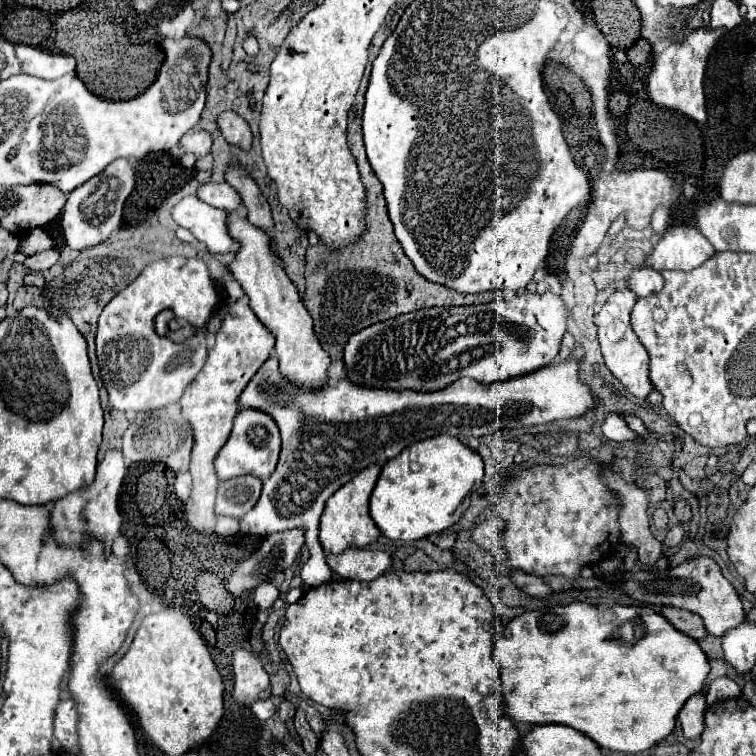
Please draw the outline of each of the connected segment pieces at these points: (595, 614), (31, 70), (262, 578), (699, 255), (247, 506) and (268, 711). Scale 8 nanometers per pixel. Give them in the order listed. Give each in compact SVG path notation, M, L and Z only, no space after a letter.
M571 603L571 605L563 605L563 607L551 607L545 611L525 611L523 615L511 619L507 623L507 627L503 629L503 633L495 639L493 645L493 655L495 661L499 665L499 679L501 679L501 695L503 695L503 703L505 703L505 713L509 719L513 721L521 721L521 723L531 723L531 725L547 725L547 723L559 723L559 725L569 725L581 733L585 733L587 737L591 737L597 745L601 745L603 749L609 751L621 751L627 755L633 753L641 753L647 751L649 747L657 745L661 739L665 739L673 727L675 727L675 717L681 711L683 703L697 691L703 689L703 681L709 673L709 663L705 653L701 651L699 643L695 639L691 639L689 635L677 631L661 613L655 613L649 607L621 607L621 605L587 605L587 603Z
M15 45L15 55L23 67L23 73L33 77L57 79L75 71L75 57L71 55L43 53L31 45Z
M289 529L269 535L259 547L259 551L255 551L235 569L235 573L227 581L229 593L241 595L245 591L251 591L257 585L269 581L273 573L291 567L303 543L305 531L301 529Z
M679 225L671 227L667 235L655 245L651 255L645 259L645 267L665 271L665 269L681 269L691 271L705 263L715 249L701 235L697 227Z
M253 475L233 477L219 485L217 491L217 515L227 515L241 519L247 511L251 511L261 495L261 479Z
M271 699L257 701L257 703L253 703L251 709L257 715L257 719L261 719L261 721L267 721L267 719L271 719L275 715L275 705L271 703Z

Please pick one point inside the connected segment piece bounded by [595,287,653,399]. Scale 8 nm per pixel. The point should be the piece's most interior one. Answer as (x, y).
(624, 354)

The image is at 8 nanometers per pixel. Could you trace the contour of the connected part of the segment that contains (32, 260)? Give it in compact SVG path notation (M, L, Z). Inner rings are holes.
M59 249L43 251L43 253L27 257L23 261L23 267L25 267L25 271L47 271L57 263L57 259L59 259Z

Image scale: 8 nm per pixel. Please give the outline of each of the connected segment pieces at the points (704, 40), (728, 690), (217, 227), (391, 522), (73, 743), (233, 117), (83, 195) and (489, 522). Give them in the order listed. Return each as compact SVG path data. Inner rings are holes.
M695 29L683 41L671 43L663 53L653 55L651 73L647 75L647 95L649 99L669 111L677 111L695 119L701 127L707 123L707 97L705 97L705 67L707 55L715 49L721 39L721 29ZM703 87L703 89L701 89Z
M719 677L719 679L711 681L709 687L707 687L707 705L719 703L723 699L733 699L733 697L739 697L739 695L741 695L741 689L733 679Z
M195 195L183 197L171 209L171 217L179 227L189 229L199 241L203 241L211 253L233 255L239 249L227 233L225 211L203 203Z
M435 435L405 447L395 459L385 463L379 481L371 493L369 513L379 531L387 539L401 539L401 541L423 539L431 533L441 533L451 525L455 525L461 517L461 513L455 511L459 509L463 499L473 491L473 487L481 485L481 481L483 481L483 459L465 443L461 443L457 437Z
M61 699L53 719L53 735L67 749L77 753L77 713L75 703L71 699Z
M221 111L215 121L227 143L239 145L241 149L251 147L253 135L251 135L249 123L245 123L245 119L241 119L241 115L237 115L235 111Z
M115 159L99 175L95 175L75 191L71 191L61 215L67 245L71 249L85 249L109 239L111 233L121 225L123 205L131 195L133 187L135 187L135 169L129 165L127 159Z
M489 517L471 529L471 541L483 547L485 551L493 551L493 545L501 537L501 531L503 531L503 521L499 517Z

